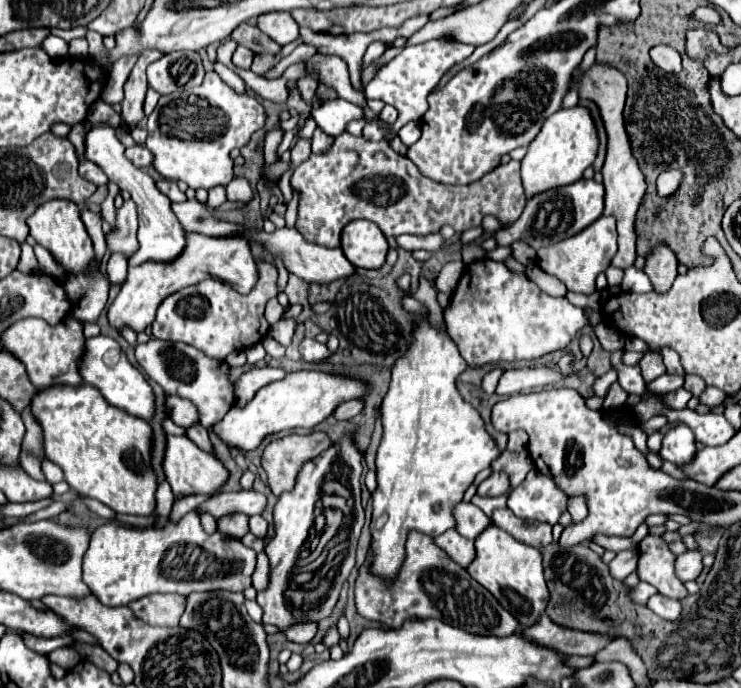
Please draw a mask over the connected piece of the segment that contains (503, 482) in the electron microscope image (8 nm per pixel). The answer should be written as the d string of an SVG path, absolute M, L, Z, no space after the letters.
M492 472L480 486L478 494L480 496L500 496L510 490L510 480L506 472Z

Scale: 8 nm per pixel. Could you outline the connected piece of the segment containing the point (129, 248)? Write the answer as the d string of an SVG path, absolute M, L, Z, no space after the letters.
M126 200L124 206L118 210L116 226L106 236L108 248L112 252L124 252L124 254L132 256L138 250L136 232L138 232L138 212L136 212L136 204L132 200Z

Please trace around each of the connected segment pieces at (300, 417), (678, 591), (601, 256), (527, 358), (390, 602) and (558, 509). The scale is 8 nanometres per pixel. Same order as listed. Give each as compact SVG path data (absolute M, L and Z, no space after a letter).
M302 370L302 372L290 372L284 380L272 382L258 390L258 394L244 406L232 406L228 414L212 426L212 432L228 446L242 452L256 450L260 442L276 434L280 430L292 430L292 428L314 428L322 420L326 420L334 408L340 402L362 398L362 392L366 386L358 380L348 380L342 376L322 374L316 370Z
M648 534L638 544L640 554L640 568L636 568L638 578L652 584L662 596L682 600L688 596L688 590L684 588L684 582L678 580L674 563L676 556L670 552L668 544L660 536Z
M602 216L594 224L590 224L582 232L578 232L576 236L562 240L548 248L540 248L536 252L536 260L544 272L548 272L548 274L556 276L560 282L564 282L570 292L592 294L592 292L596 292L598 274L610 266L614 254L616 254L616 220L612 216Z
M482 258L478 262L472 262L466 266L452 302L448 310L444 312L444 322L448 328L448 336L454 340L454 344L460 350L460 356L466 360L468 366L482 366L488 362L532 362L540 356L564 350L570 340L590 324L588 314L582 308L572 306L566 298L552 298L546 292L542 292L532 280L528 280L524 274L510 272L504 262L496 262L490 258Z
M410 532L406 542L406 562L394 580L394 586L386 586L382 580L378 582L378 578L368 572L370 562L372 554L368 552L356 580L356 608L368 620L382 622L388 628L398 628L408 618L438 618L470 634L498 638L514 634L520 626L518 620L506 608L502 608L484 586L480 586L426 534Z
M530 470L526 480L516 486L508 498L508 508L526 520L556 524L566 510L568 496L554 484L552 478Z

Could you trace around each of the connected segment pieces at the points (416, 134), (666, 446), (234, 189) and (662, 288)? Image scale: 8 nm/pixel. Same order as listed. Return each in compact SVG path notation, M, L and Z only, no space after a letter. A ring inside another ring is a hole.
M410 122L410 124L406 124L404 128L400 128L398 136L400 136L400 140L404 142L404 146L410 146L414 140L420 138L420 126L418 126L418 122Z
M678 424L674 430L664 434L660 456L676 466L684 466L686 462L694 460L696 454L696 438L686 424Z
M236 176L228 186L226 186L226 198L230 202L240 202L246 204L254 198L254 190L250 186L250 182L244 176Z
M656 246L648 256L644 264L644 274L650 278L654 292L666 294L672 288L672 282L676 278L676 266L678 260L674 252L666 246Z

